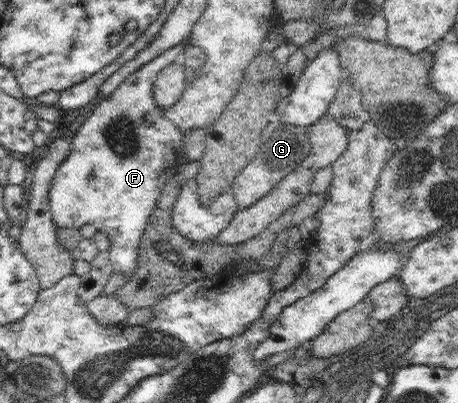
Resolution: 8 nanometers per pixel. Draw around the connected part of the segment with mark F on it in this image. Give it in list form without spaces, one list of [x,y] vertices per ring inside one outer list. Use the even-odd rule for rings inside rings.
[[[184,40],[159,54],[154,60],[147,62],[142,68],[128,76],[127,80],[122,81],[120,87],[116,88],[110,96],[100,97],[91,106],[90,112],[82,117],[79,129],[72,138],[70,152],[56,170],[49,188],[51,216],[56,226],[80,229],[82,225],[92,223],[97,230],[107,232],[111,240],[109,261],[112,270],[123,277],[130,278],[135,272],[139,244],[149,217],[153,208],[156,208],[166,180],[178,172],[178,166],[184,158],[182,150],[184,132],[165,116],[165,110],[156,105],[153,89],[160,71],[170,63],[174,63],[188,43],[189,41]],[[146,115],[152,117],[151,126],[142,123]]]

